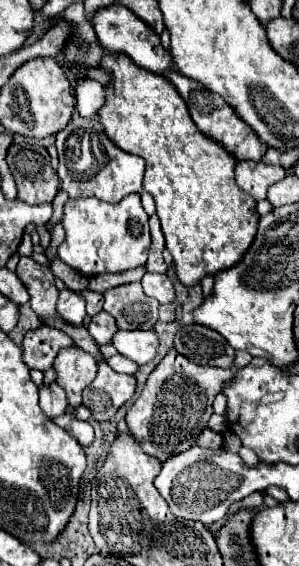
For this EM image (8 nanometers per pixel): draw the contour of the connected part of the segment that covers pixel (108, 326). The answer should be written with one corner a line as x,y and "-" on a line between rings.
101,311
101,313
97,313
95,317
91,317
91,323
87,325
87,331
91,333
91,337
93,337
99,345
105,345
105,343
109,343
109,339
115,335
117,325
115,325
113,317
111,317
107,311

